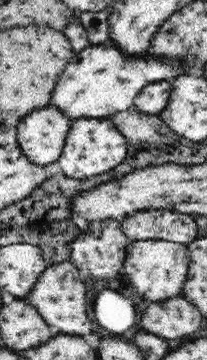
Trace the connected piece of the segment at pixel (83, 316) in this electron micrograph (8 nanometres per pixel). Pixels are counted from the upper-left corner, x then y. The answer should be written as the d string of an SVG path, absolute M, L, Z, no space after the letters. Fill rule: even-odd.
M72 261L55 263L48 266L40 275L25 299L34 305L34 309L40 313L40 317L46 321L46 325L56 327L60 333L66 333L66 335L88 335L94 331L92 323L88 321L86 305L84 305L86 303L84 283L80 283L78 277L79 269Z

